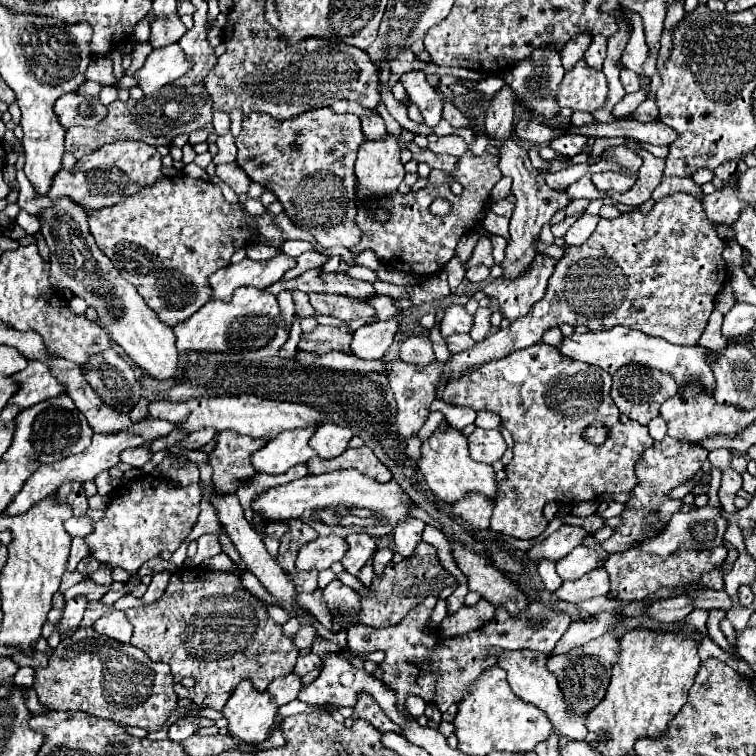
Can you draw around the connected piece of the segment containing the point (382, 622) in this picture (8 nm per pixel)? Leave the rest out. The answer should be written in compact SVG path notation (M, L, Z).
M420 541L408 559L388 565L382 577L374 575L374 581L372 581L374 593L362 595L362 611L358 615L358 623L366 623L370 627L396 625L400 623L400 619L408 615L412 607L422 603L428 595L442 593L446 587L452 587L452 585L458 585L458 579L442 567L436 547L426 541Z

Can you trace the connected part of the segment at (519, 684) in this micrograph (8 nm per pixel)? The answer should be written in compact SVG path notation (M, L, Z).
M494 647L494 649L488 649L488 653L490 653L490 655L494 653L494 655L496 655L496 661L498 661L496 665L502 667L502 669L508 673L508 685L512 687L512 691L514 691L520 699L524 699L524 701L536 705L538 709L542 709L542 711L548 715L548 719L552 721L554 729L556 729L560 735L564 735L564 737L568 737L568 739L576 739L576 741L592 741L592 739L594 739L594 733L590 733L590 731L586 729L582 717L578 717L578 715L568 717L568 715L566 715L568 709L566 709L564 701L562 701L562 693L560 693L560 687L558 687L556 677L546 669L548 657L546 657L544 653L530 651L530 649L524 649L524 651L504 651L504 649L496 649L496 647Z

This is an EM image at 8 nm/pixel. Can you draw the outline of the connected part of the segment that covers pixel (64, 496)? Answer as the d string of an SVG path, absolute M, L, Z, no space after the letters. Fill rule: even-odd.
M78 483L62 485L62 489L58 489L56 499L66 503L72 509L74 517L82 517L88 511L88 499L86 499L86 495L82 491L82 485L78 485Z

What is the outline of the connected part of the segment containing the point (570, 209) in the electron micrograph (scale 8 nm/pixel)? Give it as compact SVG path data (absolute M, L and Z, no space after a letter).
M587 199L572 200L566 207L566 217L576 217L578 213L585 213L590 201Z

